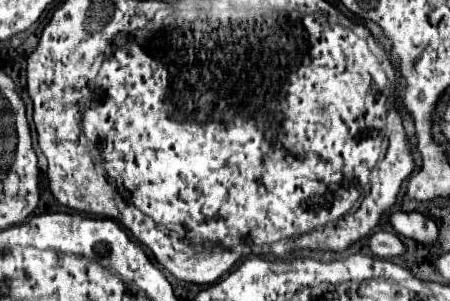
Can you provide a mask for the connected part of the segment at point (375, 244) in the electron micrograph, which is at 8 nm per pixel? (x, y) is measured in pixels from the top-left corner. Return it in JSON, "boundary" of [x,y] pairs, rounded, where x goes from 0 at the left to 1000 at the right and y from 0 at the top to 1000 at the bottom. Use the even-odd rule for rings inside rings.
{"boundary":[[[862,767],[831,774],[818,801],[818,821],[836,854],[880,854],[880,847],[898,841],[898,814],[893,814],[889,787],[880,774],[862,774]]]}

